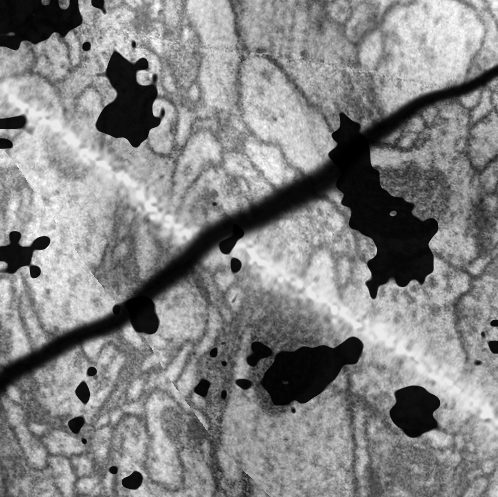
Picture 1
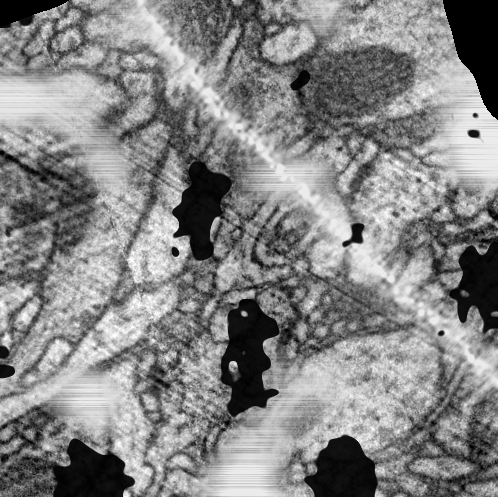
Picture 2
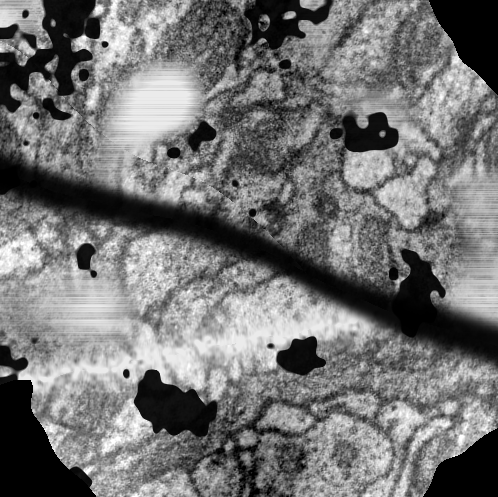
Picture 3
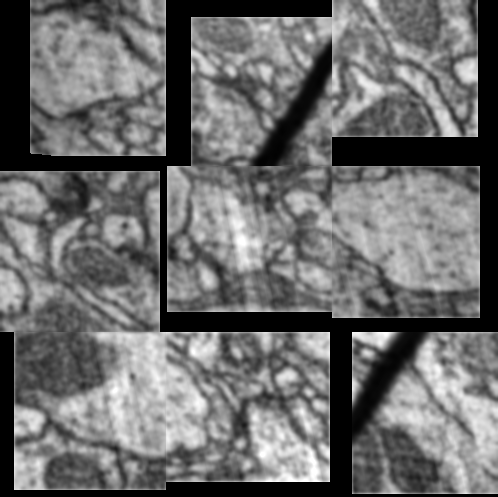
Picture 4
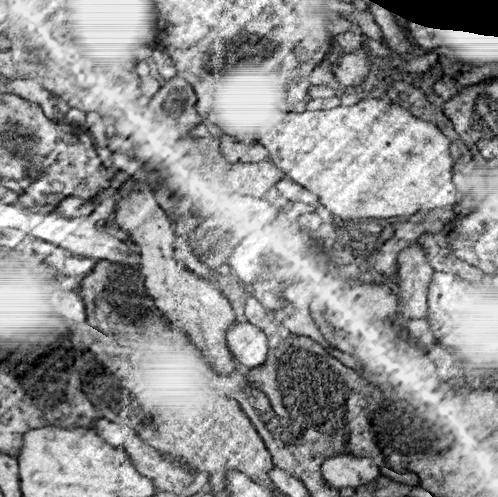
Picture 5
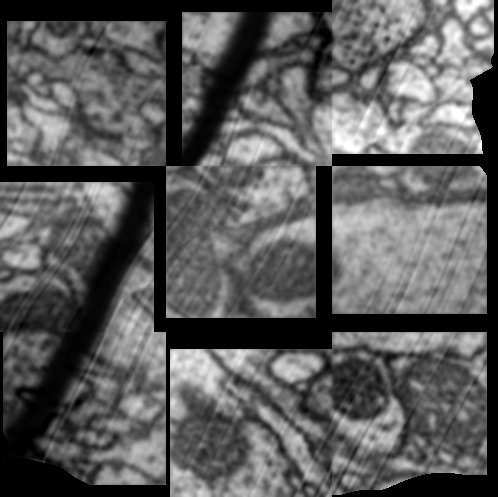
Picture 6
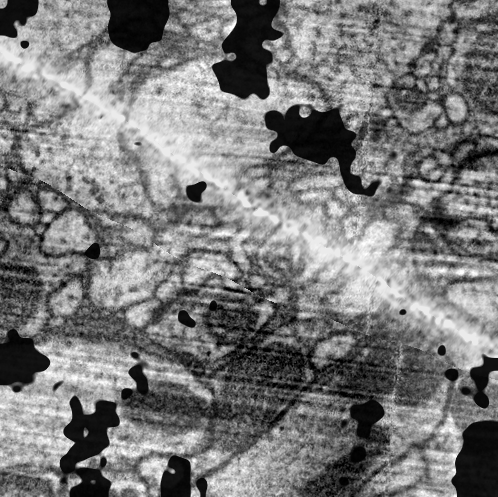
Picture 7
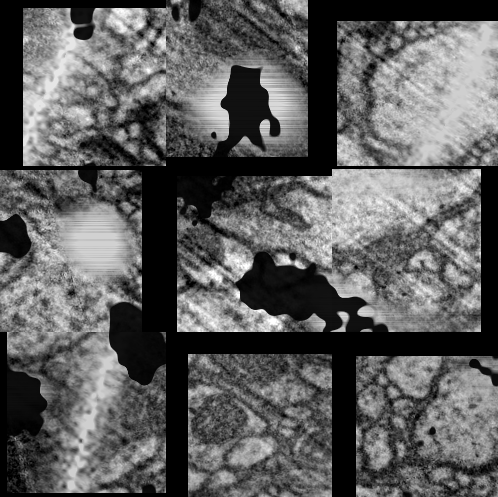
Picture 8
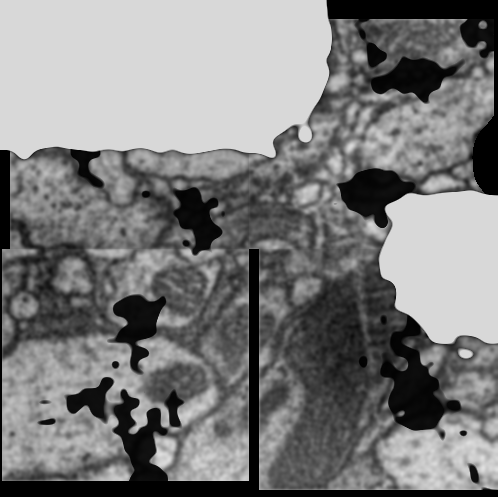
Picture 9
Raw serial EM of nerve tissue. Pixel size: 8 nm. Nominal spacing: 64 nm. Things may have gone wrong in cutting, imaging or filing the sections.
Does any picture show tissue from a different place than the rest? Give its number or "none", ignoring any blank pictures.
3

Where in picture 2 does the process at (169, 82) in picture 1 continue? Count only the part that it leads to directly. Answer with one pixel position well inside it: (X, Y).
(237, 269)

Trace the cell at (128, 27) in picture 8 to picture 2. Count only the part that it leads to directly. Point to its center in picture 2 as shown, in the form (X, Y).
(21, 320)

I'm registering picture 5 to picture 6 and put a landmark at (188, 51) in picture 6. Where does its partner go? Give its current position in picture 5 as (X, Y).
(261, 149)

